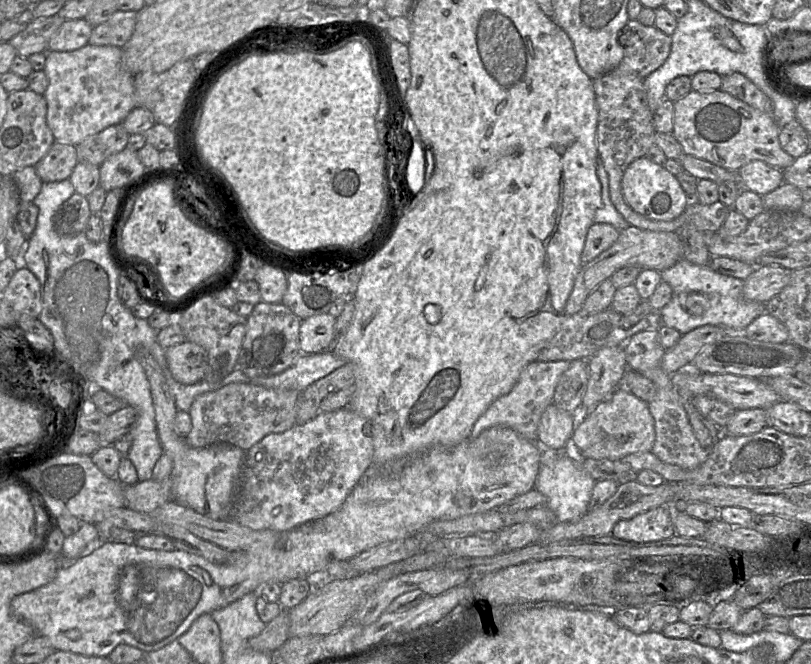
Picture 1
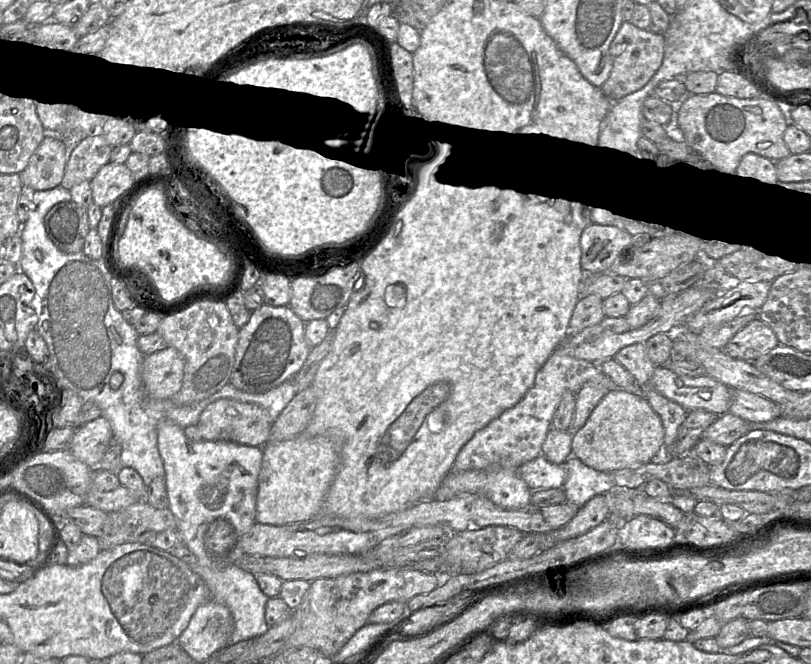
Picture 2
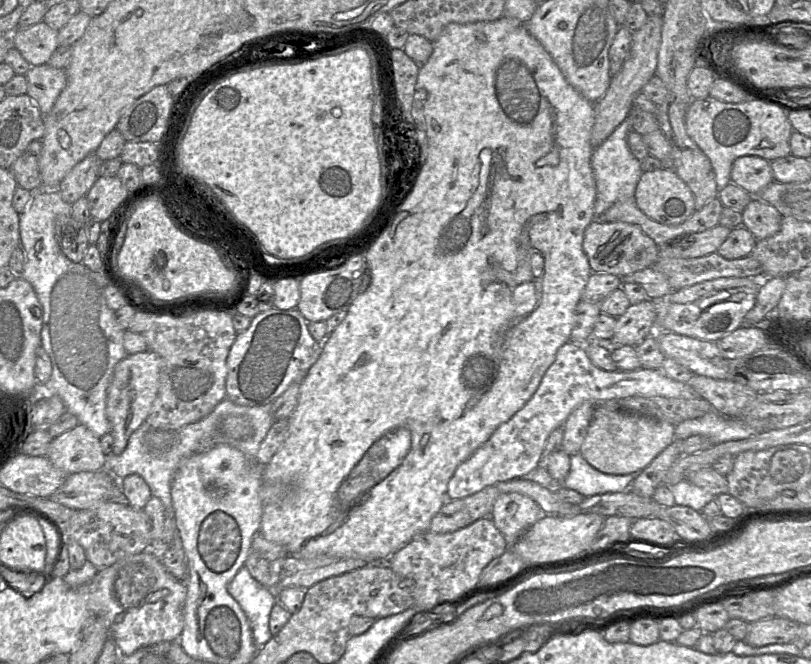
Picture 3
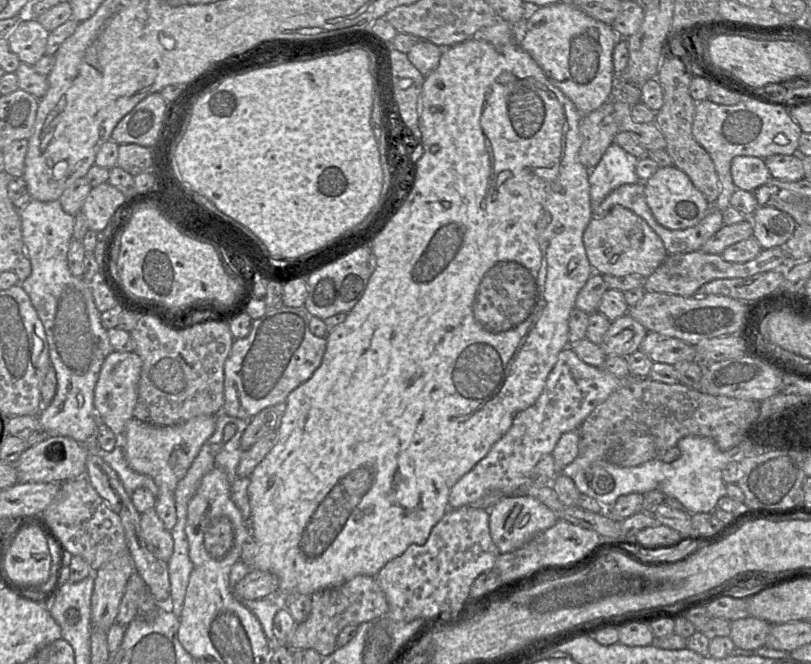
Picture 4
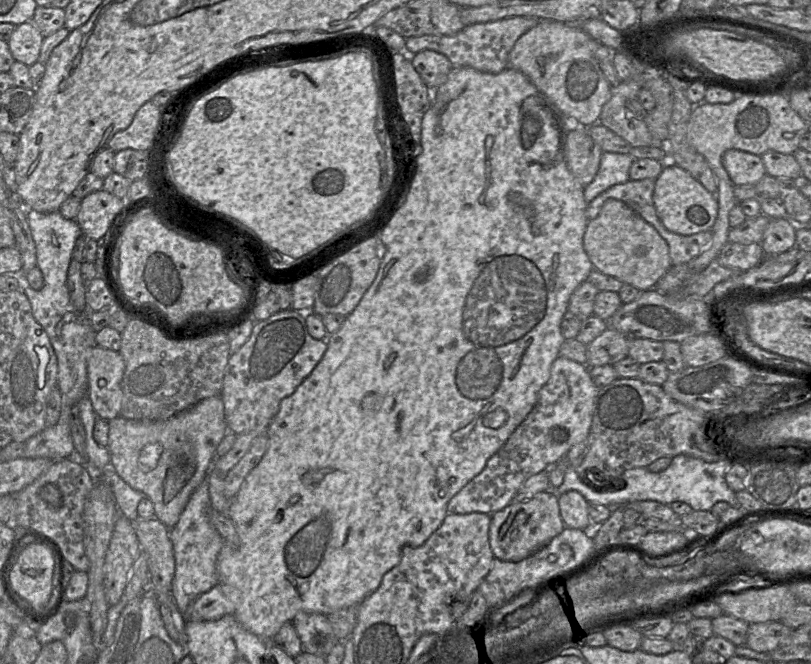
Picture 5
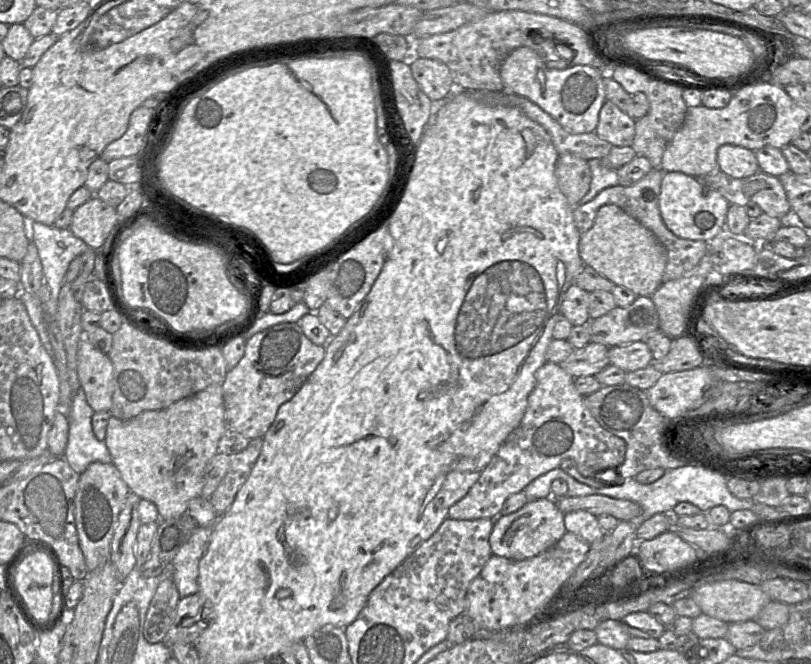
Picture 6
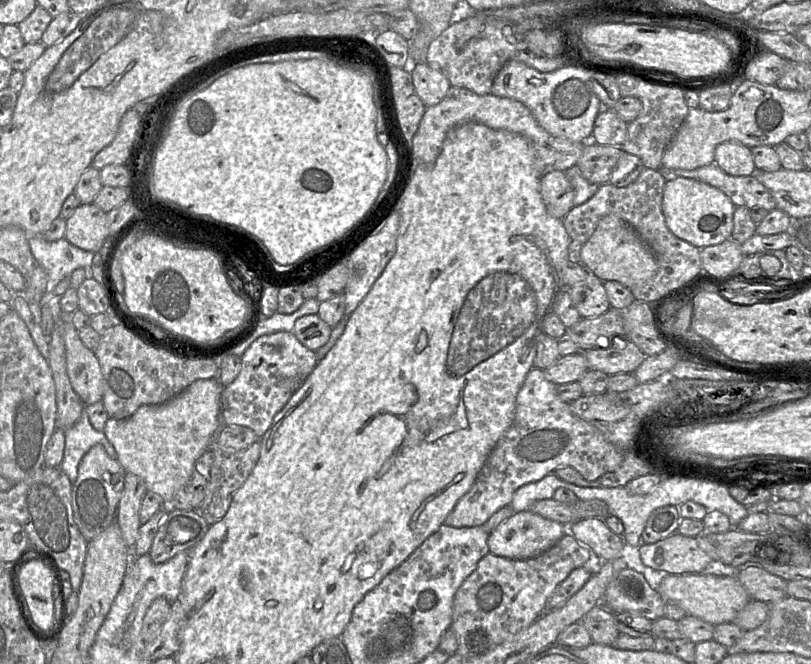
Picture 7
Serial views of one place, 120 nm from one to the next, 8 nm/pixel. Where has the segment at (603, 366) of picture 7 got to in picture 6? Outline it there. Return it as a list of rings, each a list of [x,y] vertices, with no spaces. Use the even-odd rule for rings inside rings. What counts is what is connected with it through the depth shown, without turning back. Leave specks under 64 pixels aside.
[[[636,341],[623,346],[609,347],[610,365],[614,365],[626,373],[648,367],[653,357],[644,341]]]

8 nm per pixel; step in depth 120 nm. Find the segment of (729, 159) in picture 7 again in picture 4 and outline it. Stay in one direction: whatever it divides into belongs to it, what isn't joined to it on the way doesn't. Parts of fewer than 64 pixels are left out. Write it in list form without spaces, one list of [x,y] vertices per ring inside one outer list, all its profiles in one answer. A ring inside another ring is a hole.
[[[736,156],[731,161],[731,176],[736,188],[754,192],[770,179],[764,159],[756,156]]]

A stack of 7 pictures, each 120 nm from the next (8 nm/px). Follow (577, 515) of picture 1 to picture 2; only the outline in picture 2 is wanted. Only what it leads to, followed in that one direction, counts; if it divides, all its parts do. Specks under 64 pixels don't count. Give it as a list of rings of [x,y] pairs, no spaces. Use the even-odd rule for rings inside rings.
[[[543,454],[528,461],[517,469],[517,474],[526,482],[532,492],[557,488],[566,495],[566,503],[583,507],[596,495],[605,495],[615,488],[615,482],[609,472],[595,470],[575,456],[569,457],[561,464],[549,462]]]

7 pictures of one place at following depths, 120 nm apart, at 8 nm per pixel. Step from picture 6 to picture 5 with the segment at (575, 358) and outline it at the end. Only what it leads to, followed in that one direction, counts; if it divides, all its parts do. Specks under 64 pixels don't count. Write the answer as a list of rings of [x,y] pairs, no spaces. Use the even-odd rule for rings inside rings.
[[[607,328],[587,345],[588,368],[614,365],[628,357],[630,340],[620,332]]]

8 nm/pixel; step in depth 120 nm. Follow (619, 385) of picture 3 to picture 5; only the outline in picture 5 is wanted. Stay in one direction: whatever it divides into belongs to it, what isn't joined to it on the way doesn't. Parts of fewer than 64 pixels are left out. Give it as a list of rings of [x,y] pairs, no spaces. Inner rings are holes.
[[[561,356],[556,358],[550,378],[539,391],[533,410],[506,443],[490,457],[485,468],[450,499],[448,513],[480,512],[492,515],[513,502],[529,477],[550,469],[565,458],[572,446],[587,438],[598,392],[599,388],[586,365]]]

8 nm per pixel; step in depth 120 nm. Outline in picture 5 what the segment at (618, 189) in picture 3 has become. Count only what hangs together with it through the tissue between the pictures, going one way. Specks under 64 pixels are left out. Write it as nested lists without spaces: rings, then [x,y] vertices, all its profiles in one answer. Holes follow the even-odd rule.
[[[603,152],[594,179],[584,187],[584,199],[590,203],[608,188],[630,180],[629,170],[634,159],[629,154]]]

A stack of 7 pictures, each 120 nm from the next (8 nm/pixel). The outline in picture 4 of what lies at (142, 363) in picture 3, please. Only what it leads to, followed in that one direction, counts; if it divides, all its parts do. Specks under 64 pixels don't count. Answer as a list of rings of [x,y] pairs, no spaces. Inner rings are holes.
[[[113,351],[104,360],[94,389],[94,408],[98,421],[105,423],[117,437],[122,437],[126,423],[133,418],[138,397],[142,360],[135,352]]]

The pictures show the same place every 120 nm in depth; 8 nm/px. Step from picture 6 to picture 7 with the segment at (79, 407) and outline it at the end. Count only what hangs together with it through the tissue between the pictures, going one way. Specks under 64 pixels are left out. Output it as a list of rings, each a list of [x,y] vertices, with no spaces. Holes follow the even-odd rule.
[[[86,407],[73,426],[65,430],[64,457],[61,470],[68,476],[72,484],[78,477],[78,466],[84,455],[96,444],[104,447],[108,456],[117,460],[117,453],[103,431],[97,431],[90,423]]]

